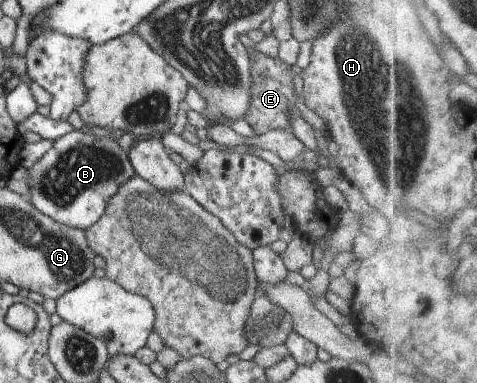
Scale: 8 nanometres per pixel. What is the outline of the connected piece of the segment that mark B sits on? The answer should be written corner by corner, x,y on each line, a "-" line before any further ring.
86,129
88,133
73,130
56,138
52,148
46,151
28,169
28,189
31,192
28,201
36,211
48,216
54,223
67,228
84,231
90,227
104,211
106,202
115,193
118,186
130,179
135,173
130,165
127,150
120,148
107,133

